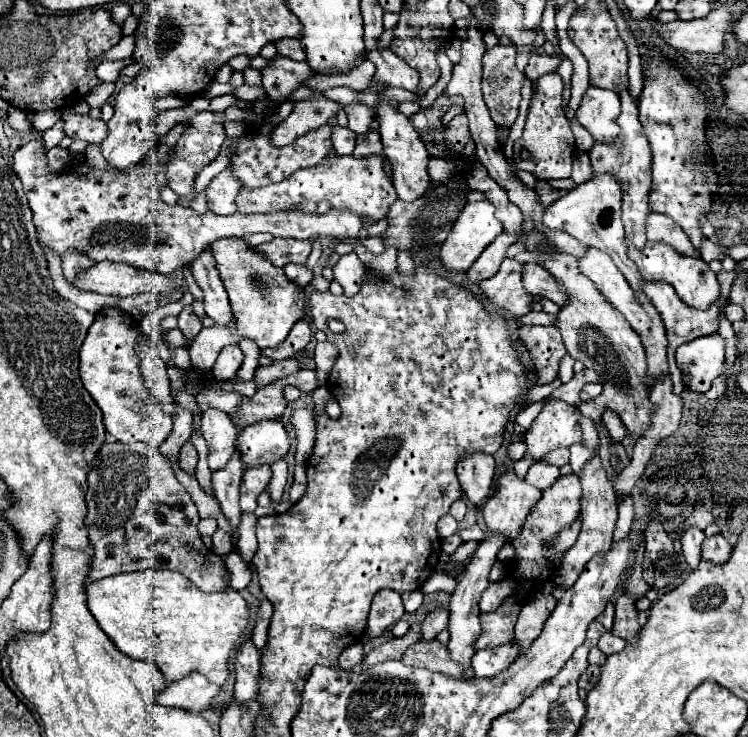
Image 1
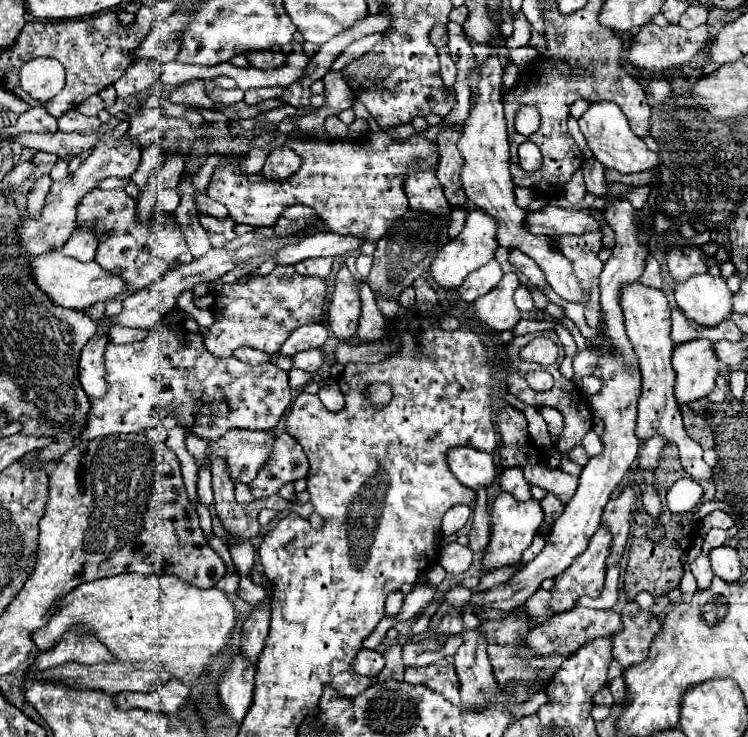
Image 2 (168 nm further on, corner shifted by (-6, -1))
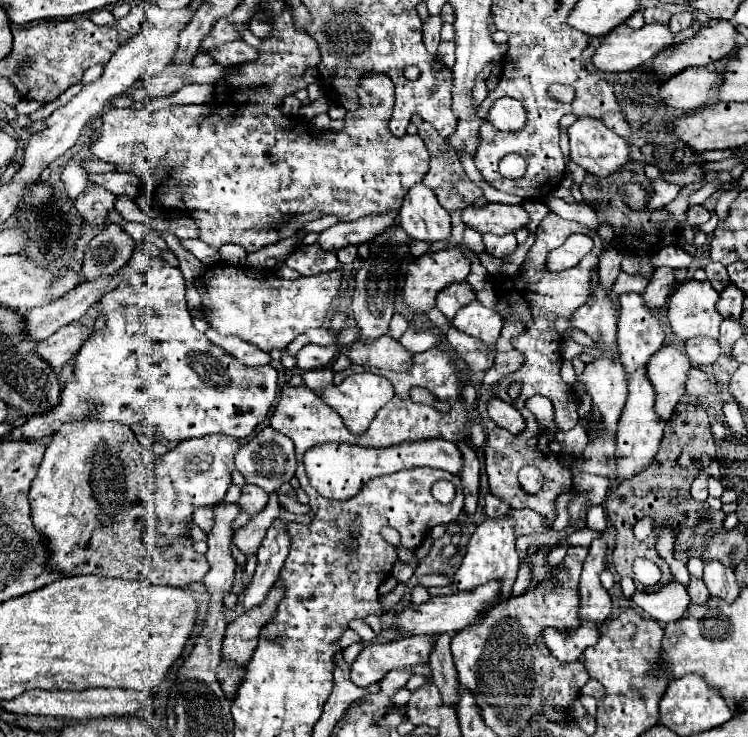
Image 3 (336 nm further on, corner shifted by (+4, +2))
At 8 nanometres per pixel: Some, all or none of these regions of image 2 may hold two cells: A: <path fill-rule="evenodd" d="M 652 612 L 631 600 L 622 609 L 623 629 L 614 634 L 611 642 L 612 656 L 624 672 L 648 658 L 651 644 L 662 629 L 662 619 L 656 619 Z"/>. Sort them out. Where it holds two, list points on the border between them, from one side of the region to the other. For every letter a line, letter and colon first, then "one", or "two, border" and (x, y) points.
A: one

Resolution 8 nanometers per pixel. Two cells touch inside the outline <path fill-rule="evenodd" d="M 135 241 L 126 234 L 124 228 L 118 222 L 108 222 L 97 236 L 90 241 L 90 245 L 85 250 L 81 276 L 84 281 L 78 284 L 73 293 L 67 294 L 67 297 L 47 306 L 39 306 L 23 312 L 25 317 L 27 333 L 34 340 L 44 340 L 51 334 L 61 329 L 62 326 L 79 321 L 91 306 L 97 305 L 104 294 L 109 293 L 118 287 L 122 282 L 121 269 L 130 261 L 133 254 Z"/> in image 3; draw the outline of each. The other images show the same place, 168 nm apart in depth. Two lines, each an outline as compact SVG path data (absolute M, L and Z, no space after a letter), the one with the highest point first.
M108 222L85 250L81 276L95 280L102 275L121 271L130 261L135 241L118 222Z
M116 271L112 274L102 275L100 278L95 280L84 280L81 284L78 284L77 289L73 290L73 293L67 294L67 297L60 299L55 302L51 302L47 306L39 306L23 312L25 317L27 333L30 338L34 340L44 340L49 338L51 334L61 329L62 326L79 321L84 316L91 306L97 305L98 301L102 299L104 294L114 290L122 282L121 271Z

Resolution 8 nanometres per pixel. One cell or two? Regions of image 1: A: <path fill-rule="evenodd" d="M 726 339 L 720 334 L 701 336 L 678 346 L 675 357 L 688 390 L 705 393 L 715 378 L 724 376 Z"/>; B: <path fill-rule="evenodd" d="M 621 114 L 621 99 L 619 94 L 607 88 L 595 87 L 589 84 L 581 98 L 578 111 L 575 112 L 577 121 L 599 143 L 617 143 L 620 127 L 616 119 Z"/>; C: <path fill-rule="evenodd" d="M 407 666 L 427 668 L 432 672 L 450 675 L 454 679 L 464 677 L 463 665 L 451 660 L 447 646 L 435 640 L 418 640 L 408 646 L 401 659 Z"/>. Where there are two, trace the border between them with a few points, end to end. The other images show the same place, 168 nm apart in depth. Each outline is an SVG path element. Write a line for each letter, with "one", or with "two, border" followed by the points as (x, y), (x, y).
A: one
B: one
C: one

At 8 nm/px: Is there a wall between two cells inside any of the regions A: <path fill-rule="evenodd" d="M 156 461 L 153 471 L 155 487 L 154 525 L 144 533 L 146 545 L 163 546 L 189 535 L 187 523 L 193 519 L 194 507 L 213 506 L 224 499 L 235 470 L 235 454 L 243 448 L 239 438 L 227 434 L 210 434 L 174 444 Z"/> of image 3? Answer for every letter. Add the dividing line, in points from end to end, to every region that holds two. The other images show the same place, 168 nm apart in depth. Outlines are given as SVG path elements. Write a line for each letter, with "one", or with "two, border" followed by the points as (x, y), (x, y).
A: one

